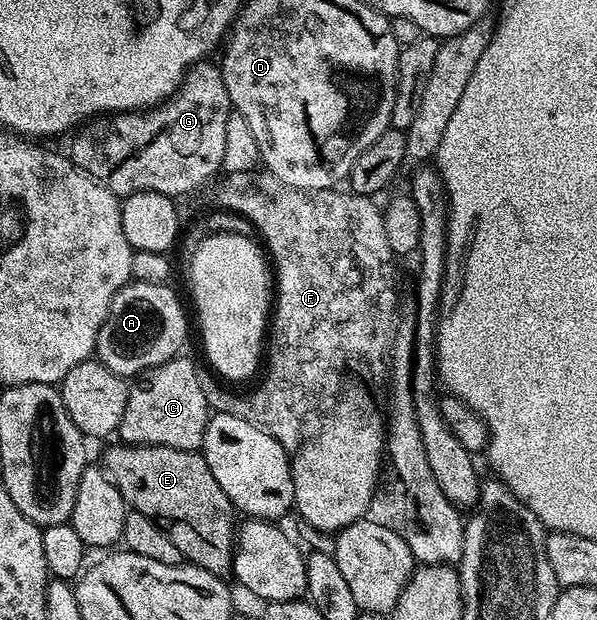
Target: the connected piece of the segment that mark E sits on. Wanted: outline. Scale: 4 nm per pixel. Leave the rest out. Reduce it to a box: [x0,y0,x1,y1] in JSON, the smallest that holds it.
[105,443,236,575]

